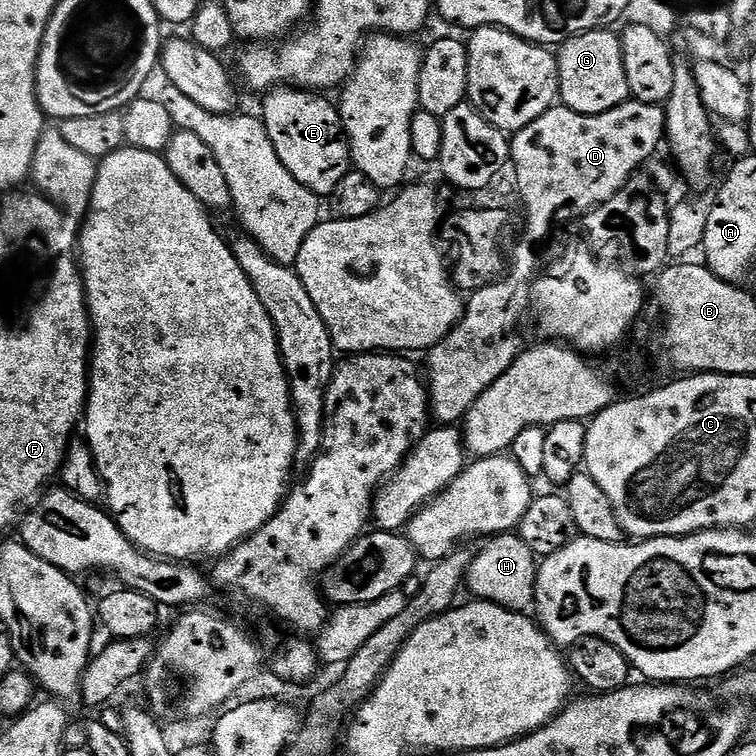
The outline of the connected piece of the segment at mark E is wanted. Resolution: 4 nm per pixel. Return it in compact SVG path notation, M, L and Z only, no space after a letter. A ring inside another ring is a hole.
M277 86L263 97L262 121L286 170L316 196L328 198L349 172L350 157L337 105L320 96L323 95L295 86Z

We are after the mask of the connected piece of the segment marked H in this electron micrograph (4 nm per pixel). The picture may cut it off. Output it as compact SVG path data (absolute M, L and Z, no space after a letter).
M518 534L493 536L479 553L473 555L468 564L466 584L477 600L489 600L512 612L527 613L533 607L536 598L536 570L538 557L532 553L530 546L522 542Z

